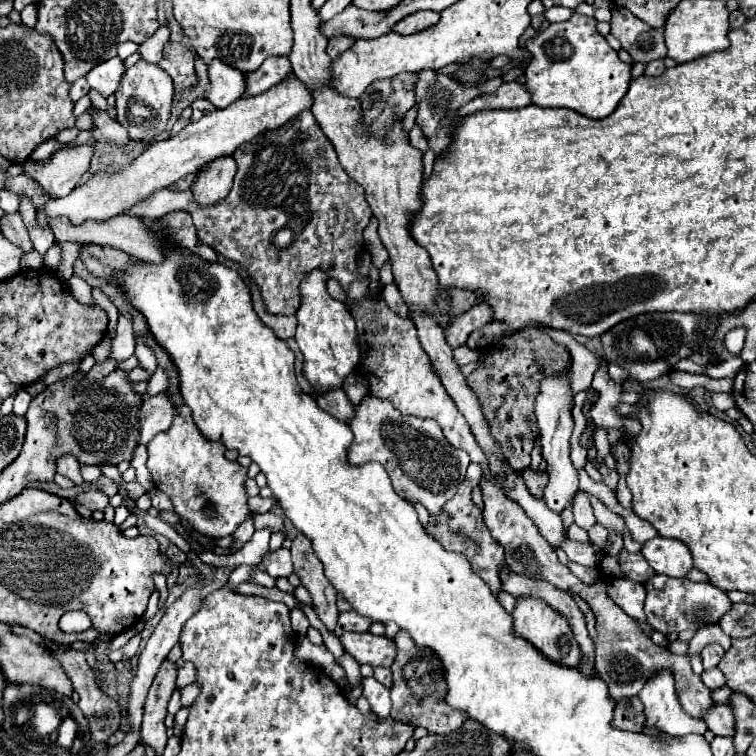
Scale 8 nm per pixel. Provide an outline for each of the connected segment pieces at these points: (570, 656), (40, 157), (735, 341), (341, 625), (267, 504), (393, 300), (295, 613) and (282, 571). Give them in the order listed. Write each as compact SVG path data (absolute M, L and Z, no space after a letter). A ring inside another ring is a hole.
M517 599L513 619L515 619L513 621L513 635L519 635L521 639L529 641L549 661L559 663L563 667L571 667L571 669L579 665L581 651L579 651L579 645L575 643L571 627L567 627L567 621L557 611L547 607L543 601L539 601L539 599Z
M50 139L44 143L41 143L30 155L30 158L34 161L43 161L50 156L54 151L58 149L69 147L68 144L62 144L54 139Z
M735 327L725 335L725 345L729 349L729 353L739 355L741 347L745 345L745 327Z
M347 611L347 613L341 613L339 615L339 621L337 621L337 627L335 627L335 637L341 637L345 631L367 631L369 625L373 621L371 619L363 619L363 615L357 615L357 611Z
M260 495L255 497L249 497L248 506L252 513L266 513L272 509L277 503L274 496L270 498L263 498Z
M389 283L389 285L383 287L383 301L397 315L401 315L401 317L409 315L409 309L407 309L407 305L405 305L405 301L403 301L403 297L401 297L401 293L399 293L399 289L397 289L395 283Z
M295 607L295 609L291 609L291 625L293 625L293 631L297 633L297 635L301 635L301 637L305 637L307 635L307 629L309 629L309 621L307 621L307 617L305 617L305 613L301 611L301 607Z
M277 549L269 551L263 557L263 565L267 567L267 573L273 577L289 577L293 573L293 561L289 549Z

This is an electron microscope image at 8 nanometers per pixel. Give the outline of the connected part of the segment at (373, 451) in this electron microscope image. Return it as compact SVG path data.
M363 397L355 405L355 415L349 421L353 431L353 443L347 449L347 457L353 465L363 465L369 461L381 463L395 491L409 503L423 503L431 515L443 509L453 495L459 483L465 479L469 457L465 451L453 447L439 423L431 419L419 419L401 415L389 401L379 397Z

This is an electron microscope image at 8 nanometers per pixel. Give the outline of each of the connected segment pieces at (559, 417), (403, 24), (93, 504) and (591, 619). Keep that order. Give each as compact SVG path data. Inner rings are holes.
M567 371L567 379L547 379L535 403L535 415L537 415L539 429L541 429L539 439L543 445L543 457L547 461L547 473L549 473L549 483L543 493L543 501L555 513L561 513L563 509L567 509L567 505L573 501L575 493L579 491L579 475L569 459L569 437L573 431L573 417L571 417L569 403L571 403L569 371Z
M417 11L415 15L409 15L403 21L399 21L393 27L393 31L397 31L399 35L411 35L411 33L417 33L417 31L423 31L423 29L429 29L429 27L437 25L437 21L439 21L439 13L435 13L435 11Z
M85 489L85 491L81 491L77 497L75 497L75 503L79 503L79 505L85 505L85 507L89 507L91 511L97 511L97 509L105 509L107 507L107 503L109 503L109 497L103 493L103 491L99 491L99 489Z
M574 595L573 599L577 603L579 609L581 609L582 613L584 613L586 627L588 629L589 636L592 639L593 643L595 644L595 639L597 637L597 631L595 629L595 617L592 614L591 609L589 609L587 604L580 597L577 597L577 595Z

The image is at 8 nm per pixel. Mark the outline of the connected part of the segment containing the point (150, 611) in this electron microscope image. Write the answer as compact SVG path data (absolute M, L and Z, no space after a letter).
M155 588L153 593L149 598L148 606L141 618L142 621L146 622L151 619L158 611L158 602L159 602L159 591Z

